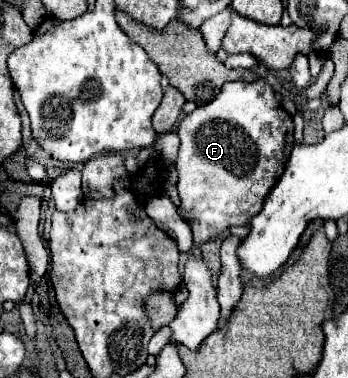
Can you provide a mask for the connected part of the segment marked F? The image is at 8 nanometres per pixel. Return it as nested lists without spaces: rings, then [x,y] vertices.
[[[234,81],[224,83],[220,93],[206,105],[198,107],[194,113],[186,115],[178,125],[180,151],[176,159],[178,169],[178,213],[188,221],[192,229],[194,245],[208,243],[216,239],[224,229],[232,225],[246,225],[264,205],[266,195],[278,183],[284,173],[286,161],[294,147],[294,123],[292,117],[280,105],[274,89],[266,81]]]

